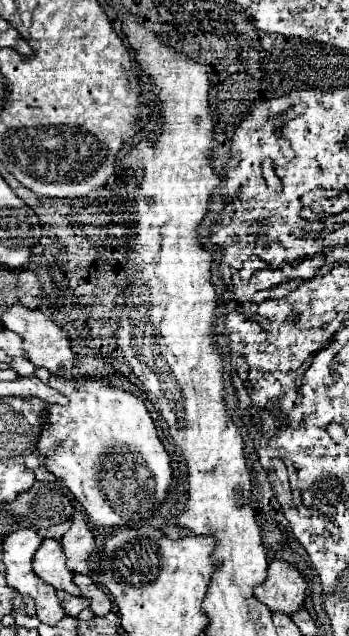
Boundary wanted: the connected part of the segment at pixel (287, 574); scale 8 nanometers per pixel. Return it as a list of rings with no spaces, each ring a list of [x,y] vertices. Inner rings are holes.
[[[274,560],[268,566],[266,580],[256,588],[256,598],[272,612],[292,616],[298,608],[302,608],[306,600],[306,588],[308,584],[304,576],[292,564]]]

